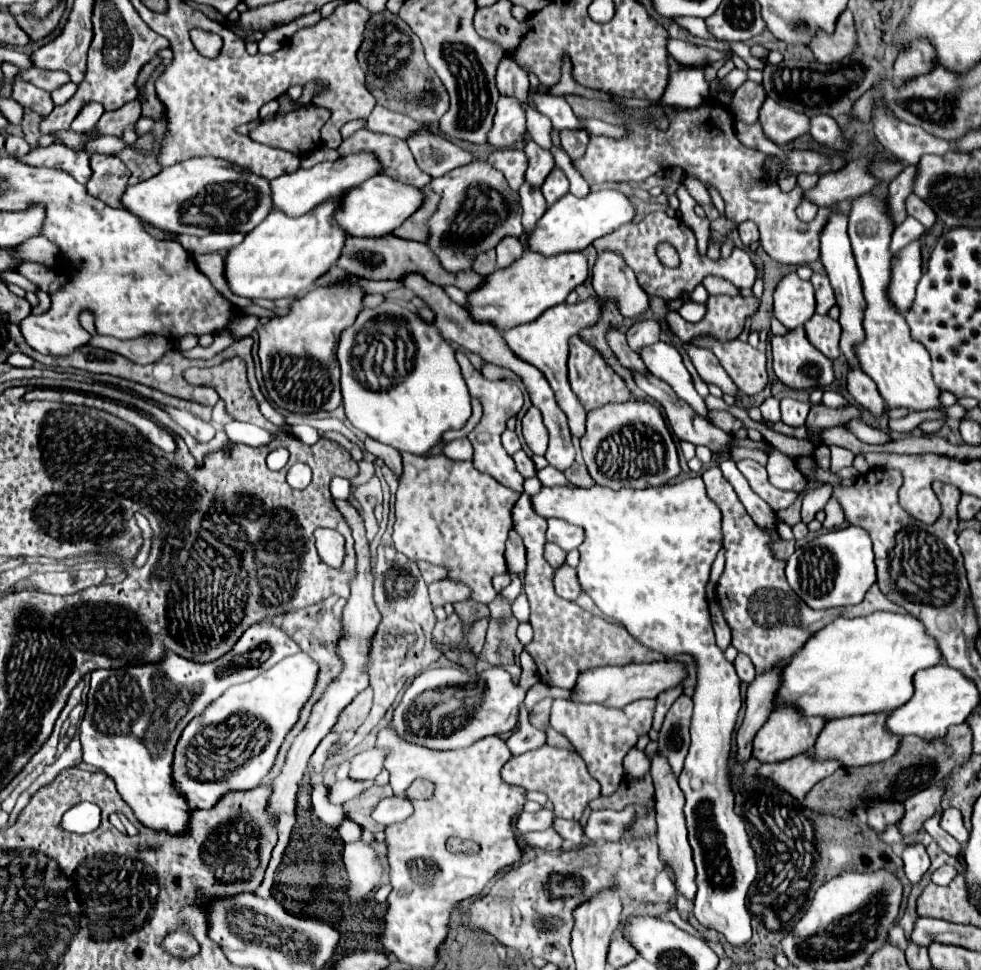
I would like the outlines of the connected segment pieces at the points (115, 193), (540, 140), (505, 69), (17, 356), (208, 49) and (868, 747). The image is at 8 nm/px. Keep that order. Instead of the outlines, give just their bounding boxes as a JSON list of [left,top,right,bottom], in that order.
[[86,154,130,208],[526,104,552,150],[496,54,530,104],[8,352,34,368],[189,28,222,58],[814,712,902,768]]

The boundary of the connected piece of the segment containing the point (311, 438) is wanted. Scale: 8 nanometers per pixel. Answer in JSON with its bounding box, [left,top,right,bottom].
[294,426,320,444]

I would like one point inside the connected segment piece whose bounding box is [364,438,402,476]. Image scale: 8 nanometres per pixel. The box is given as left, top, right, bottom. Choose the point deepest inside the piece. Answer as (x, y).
(391, 456)

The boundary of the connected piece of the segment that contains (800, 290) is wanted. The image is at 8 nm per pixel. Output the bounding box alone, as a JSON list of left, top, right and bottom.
[772,272,814,330]

